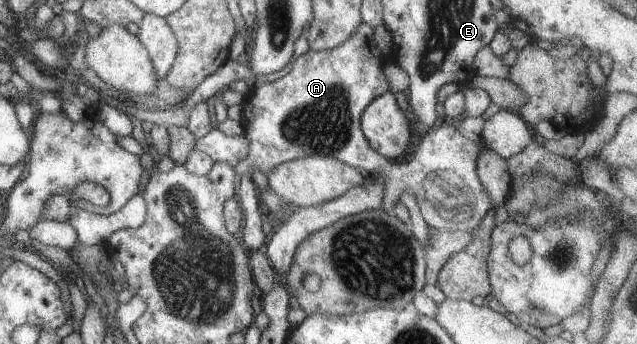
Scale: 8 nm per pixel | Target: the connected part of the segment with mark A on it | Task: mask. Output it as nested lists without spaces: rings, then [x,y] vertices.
[[[365,22],[342,44],[324,52],[310,50],[296,59],[290,72],[274,83],[260,84],[249,91],[247,101],[242,105],[241,125],[244,136],[249,141],[246,159],[234,166],[238,176],[252,175],[255,169],[268,173],[273,167],[296,158],[321,155],[330,156],[338,161],[358,168],[366,176],[384,180],[382,210],[388,213],[399,201],[403,193],[412,194],[420,206],[422,217],[434,230],[468,232],[472,235],[481,224],[482,218],[494,209],[488,190],[482,185],[477,174],[477,159],[483,147],[462,137],[459,129],[452,126],[452,121],[441,120],[433,132],[428,132],[420,142],[410,161],[395,163],[388,161],[368,143],[361,128],[361,115],[364,109],[378,96],[389,91],[389,85],[383,72],[385,58],[372,53],[372,34],[374,29]]]

